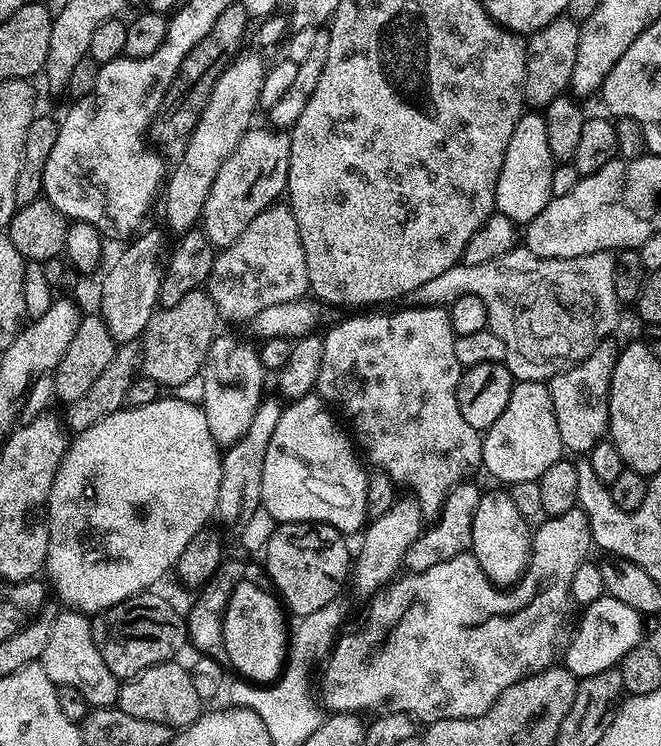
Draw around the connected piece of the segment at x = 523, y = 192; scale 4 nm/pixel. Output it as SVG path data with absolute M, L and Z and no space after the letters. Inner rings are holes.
M536 110L525 111L510 134L510 146L506 146L506 158L496 183L496 211L506 214L517 226L526 226L535 216L542 214L553 194L550 190L550 174L554 161L550 154L550 141L546 135L546 122Z

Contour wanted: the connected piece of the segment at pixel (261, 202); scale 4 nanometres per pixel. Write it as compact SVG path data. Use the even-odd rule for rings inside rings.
M253 127L244 135L242 142L222 162L214 186L210 186L210 198L206 198L202 230L212 247L219 250L228 248L262 214L262 210L277 203L288 187L288 163L290 162L289 133L284 130L267 130Z

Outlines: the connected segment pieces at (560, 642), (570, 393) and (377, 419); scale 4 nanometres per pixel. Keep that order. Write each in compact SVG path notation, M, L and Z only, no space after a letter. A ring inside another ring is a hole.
M579 506L557 516L541 519L532 534L531 556L534 557L534 568L528 569L532 571L532 576L536 576L536 588L544 592L540 592L540 596L536 598L538 602L532 602L532 606L528 606L520 616L498 622L498 626L504 626L502 632L492 628L496 626L496 622L488 622L482 628L462 630L462 626L458 626L458 620L452 620L452 612L444 612L444 606L446 610L452 610L450 600L452 592L456 592L458 586L458 574L464 572L466 576L466 564L474 562L475 556L455 556L446 562L438 562L438 566L430 566L430 570L405 571L397 575L369 599L373 600L368 604L364 625L357 632L348 632L344 637L341 635L327 653L328 661L320 676L320 694L318 692L323 707L332 714L401 712L424 726L439 720L474 718L486 714L486 710L494 706L502 690L514 686L522 678L532 676L535 672L553 667L561 659L564 649L568 647L570 629L574 624L570 582L574 582L574 570L578 570L578 566L589 559L591 552L588 551L593 551L593 548L590 522Z
M615 339L604 340L581 364L567 372L553 376L548 389L554 402L554 418L558 422L558 434L569 453L586 454L597 442L605 439L608 430L608 395L610 378L614 374L614 362L618 351Z
M415 306L416 308L404 308L401 312L384 312L388 310L368 310L363 314L348 314L345 320L340 320L329 332L323 333L324 345L322 346L322 366L318 370L315 391L321 400L329 405L340 404L344 411L344 416L348 419L347 427L358 445L359 451L365 457L369 456L373 460L377 469L386 471L390 478L396 481L397 485L404 486L410 484L411 491L420 503L420 509L424 511L425 517L435 518L440 515L440 508L444 505L444 499L448 496L448 491L461 483L464 476L471 468L479 469L484 459L484 442L481 433L466 418L462 418L462 410L458 410L458 382L462 371L456 353L456 333L452 330L452 323L448 317L448 308L444 306Z

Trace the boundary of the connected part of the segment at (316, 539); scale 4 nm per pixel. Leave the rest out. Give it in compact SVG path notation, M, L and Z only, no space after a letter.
M310 520L277 523L262 559L272 579L271 587L291 615L293 612L294 617L301 618L313 614L314 610L321 609L335 595L345 591L344 583L350 580L350 556L348 560L348 544L344 540L347 540L345 533L329 524L313 524Z

